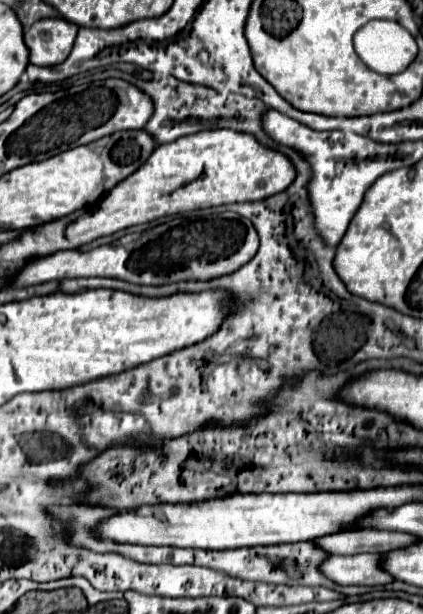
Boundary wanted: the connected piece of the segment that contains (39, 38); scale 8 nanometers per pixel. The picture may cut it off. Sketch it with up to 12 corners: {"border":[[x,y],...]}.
{"border":[[58,17],[24,33],[30,63],[62,63],[78,27]]}

